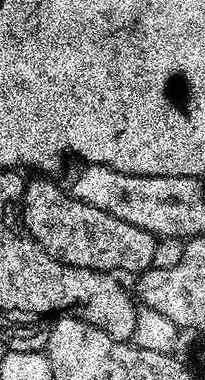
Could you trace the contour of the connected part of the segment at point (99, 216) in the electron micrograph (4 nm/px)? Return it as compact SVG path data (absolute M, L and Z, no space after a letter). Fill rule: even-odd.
M33 176L25 183L25 195L21 197L21 222L27 228L27 232L32 236L34 240L39 244L39 248L43 248L43 252L47 252L47 256L51 256L55 260L59 260L63 264L68 266L74 266L75 268L87 268L88 270L99 270L102 272L118 272L122 270L125 274L130 276L136 276L144 274L146 270L150 269L155 260L155 244L157 238L151 232L147 232L143 228L135 228L135 224L127 224L127 220L123 220L119 216L111 216L111 212L103 212L103 208L95 208L91 204L83 204L83 200L74 198L72 193L60 190L59 187L53 183L54 179L49 176Z

